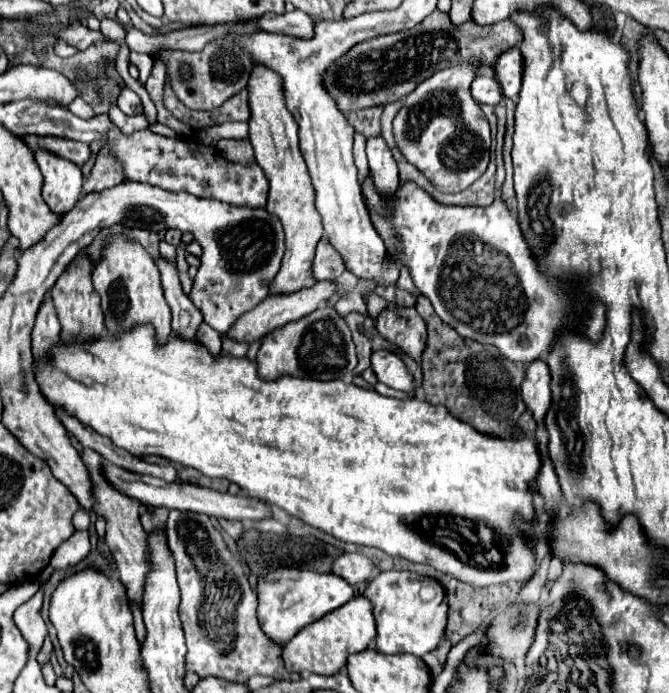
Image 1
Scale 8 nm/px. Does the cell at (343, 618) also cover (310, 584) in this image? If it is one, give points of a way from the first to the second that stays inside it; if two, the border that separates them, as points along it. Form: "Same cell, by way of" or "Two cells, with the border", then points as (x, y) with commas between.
Two cells, with the border (300, 631), (309, 624), (323, 619), (323, 616), (329, 615), (329, 612), (334, 612), (336, 609), (343, 607), (343, 604), (352, 600), (356, 594)

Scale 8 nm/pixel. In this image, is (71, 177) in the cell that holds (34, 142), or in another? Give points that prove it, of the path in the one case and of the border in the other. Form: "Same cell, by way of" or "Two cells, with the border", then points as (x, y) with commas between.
Two cells, with the border (34, 153), (39, 150), (46, 150), (81, 167)

